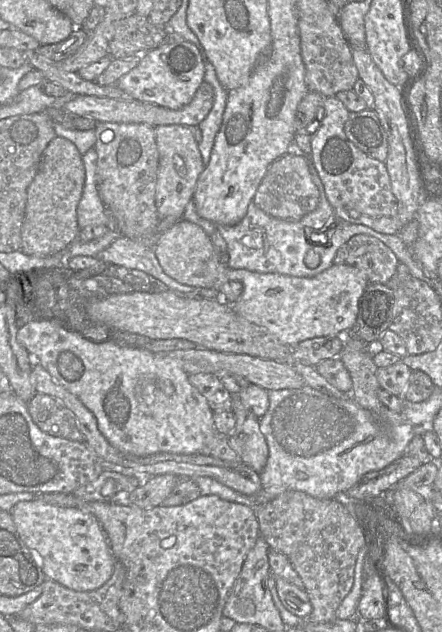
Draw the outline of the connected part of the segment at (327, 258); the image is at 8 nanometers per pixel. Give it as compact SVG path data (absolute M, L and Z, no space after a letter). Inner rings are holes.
M312 163L310 174L313 183L319 191L319 204L314 211L306 214L298 221L285 221L272 217L258 208L252 201L249 204L247 213L241 220L241 222L243 222L246 218L249 219L250 222L244 231L240 230L239 232L236 232L235 238L237 238L237 241L239 241L239 245L245 245L242 242L242 238L249 235L256 235L256 223L263 231L262 237L266 237L267 240L266 262L259 263L253 261L241 261L241 259L238 260L238 243L236 245L235 240L231 240L230 234L227 234L227 232L221 225L217 225L220 234L227 244L228 253L230 252L233 255L233 259L229 259L228 263L230 268L246 269L258 273L278 273L294 277L311 278L331 267L334 264L335 254L339 247L341 247L343 244L346 244L351 237L357 234L370 235L382 241L395 254L399 263L405 264L407 266L410 265L410 262L413 262L413 253L411 252L411 248L405 245L399 234L389 235L379 233L365 225L353 224L341 219L335 213L333 207L327 200L322 182ZM324 227L331 227L326 232L326 244L314 243L314 240L311 238L310 234L320 233L321 230L324 229ZM309 251L314 251L321 257L321 262L316 268L309 268L305 264L304 259Z

